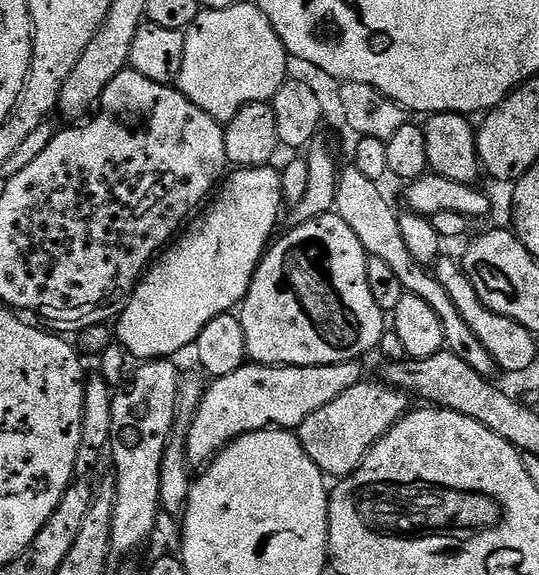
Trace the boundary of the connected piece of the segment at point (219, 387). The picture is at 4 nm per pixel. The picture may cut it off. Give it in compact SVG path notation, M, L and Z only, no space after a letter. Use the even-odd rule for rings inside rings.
M356 359L311 367L266 367L262 363L250 363L236 369L236 373L228 373L228 377L213 380L211 387L201 392L190 422L186 435L187 460L191 464L209 464L231 441L253 431L297 429L316 409L332 405L336 397L363 382L362 365Z

